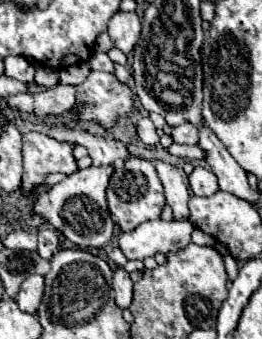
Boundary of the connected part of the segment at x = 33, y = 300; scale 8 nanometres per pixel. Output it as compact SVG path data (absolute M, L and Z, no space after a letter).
M30 275L20 285L20 293L16 297L16 303L22 311L34 315L40 301L42 301L42 295L44 295L44 277L42 275Z

